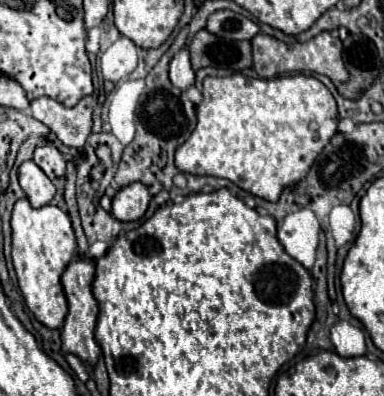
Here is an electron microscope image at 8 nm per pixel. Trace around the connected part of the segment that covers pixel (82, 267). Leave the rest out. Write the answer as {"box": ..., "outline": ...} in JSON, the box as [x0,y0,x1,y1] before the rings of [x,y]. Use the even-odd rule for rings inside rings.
{"box":[61,259,99,365],"outline":[[[77,259],[65,269],[63,279],[61,279],[65,295],[67,295],[67,303],[69,303],[69,313],[61,327],[61,349],[63,349],[63,353],[73,353],[87,365],[95,365],[99,359],[99,345],[95,341],[95,323],[97,323],[99,307],[97,307],[97,301],[91,291],[93,277],[95,277],[93,261]]]}

